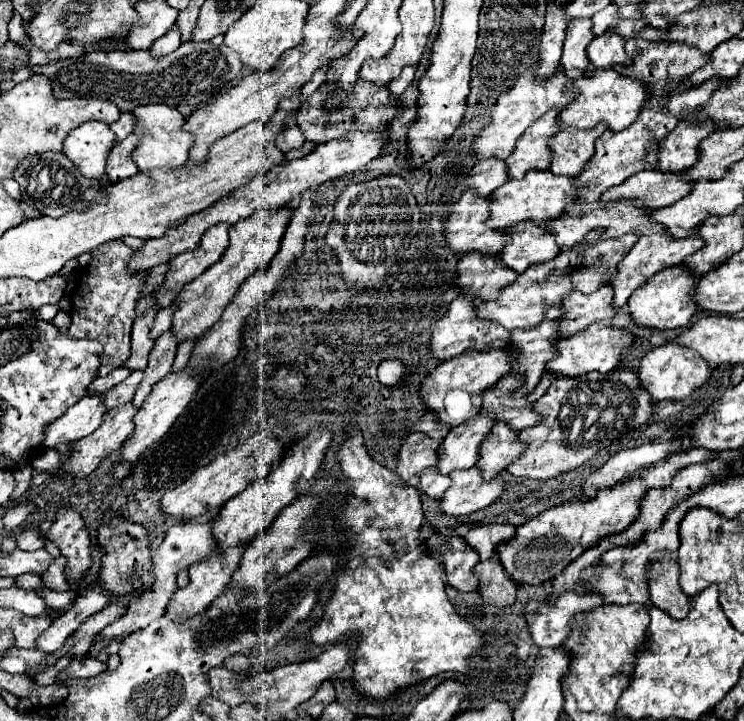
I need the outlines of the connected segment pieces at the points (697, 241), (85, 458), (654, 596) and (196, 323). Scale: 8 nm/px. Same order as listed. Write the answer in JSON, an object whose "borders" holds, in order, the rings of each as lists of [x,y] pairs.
{"borders":[[[[669,233],[641,235],[639,241],[635,243],[635,247],[629,251],[629,255],[625,255],[625,259],[617,265],[619,273],[609,283],[609,285],[615,287],[615,307],[623,309],[627,299],[633,295],[633,291],[643,287],[647,283],[647,279],[651,279],[655,273],[659,273],[659,271],[663,271],[667,267],[679,265],[685,257],[691,257],[701,247],[703,247],[703,239],[699,235],[689,235],[689,237],[683,237],[683,239],[677,239],[677,237],[669,235]]],[[[125,403],[125,405],[119,405],[119,407],[113,407],[107,411],[107,419],[103,421],[103,427],[99,427],[99,431],[95,431],[93,435],[85,437],[85,439],[79,439],[73,443],[73,455],[67,459],[67,461],[61,461],[59,459],[59,453],[55,449],[45,449],[39,453],[39,459],[31,461],[31,465],[35,469],[41,469],[41,471],[51,471],[51,473],[67,473],[67,475],[75,475],[75,477],[85,477],[89,475],[111,451],[119,449],[123,445],[123,441],[127,441],[135,429],[135,423],[133,423],[133,417],[135,413],[139,411],[139,407],[135,403]]],[[[661,551],[659,555],[653,555],[647,577],[651,603],[675,619],[685,619],[691,611],[693,597],[685,595],[679,587],[677,553]]],[[[289,205],[271,211],[255,211],[255,215],[249,215],[247,219],[241,219],[239,223],[229,227],[229,247],[225,255],[195,281],[187,283],[187,287],[183,287],[183,291],[177,295],[179,309],[173,315],[171,329],[175,331],[179,341],[201,337],[215,321],[219,321],[223,309],[231,303],[239,285],[255,271],[269,265],[273,255],[279,251],[291,215],[293,215],[293,207]]]]}

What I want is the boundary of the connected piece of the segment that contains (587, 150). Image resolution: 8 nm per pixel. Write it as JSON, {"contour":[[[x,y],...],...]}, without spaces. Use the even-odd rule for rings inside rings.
{"contour":[[[603,123],[591,129],[561,129],[549,141],[549,147],[553,151],[553,161],[549,169],[555,175],[579,175],[589,159],[595,155],[595,139],[605,129],[607,127]]]}

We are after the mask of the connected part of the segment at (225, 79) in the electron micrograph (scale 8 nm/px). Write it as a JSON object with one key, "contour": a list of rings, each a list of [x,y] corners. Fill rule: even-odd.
{"contour":[[[191,41],[183,43],[177,51],[173,51],[167,57],[153,59],[149,51],[87,51],[79,55],[77,59],[65,59],[65,61],[51,61],[47,65],[29,65],[31,73],[45,75],[51,81],[53,95],[57,99],[77,99],[77,97],[93,97],[93,99],[109,99],[115,103],[121,111],[135,111],[141,105],[149,103],[165,103],[171,107],[177,107],[181,113],[189,115],[197,107],[211,103],[231,81],[235,81],[241,73],[239,57],[227,47],[227,45],[213,45],[211,41]]]}

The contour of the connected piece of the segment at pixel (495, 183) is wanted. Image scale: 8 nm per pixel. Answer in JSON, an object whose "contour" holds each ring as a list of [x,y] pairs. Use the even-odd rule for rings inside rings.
{"contour":[[[497,157],[479,161],[471,171],[471,187],[475,187],[479,195],[491,195],[495,189],[499,189],[509,179],[511,177],[509,177],[505,159],[497,159]]]}

